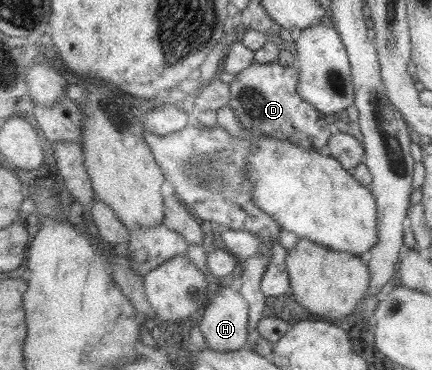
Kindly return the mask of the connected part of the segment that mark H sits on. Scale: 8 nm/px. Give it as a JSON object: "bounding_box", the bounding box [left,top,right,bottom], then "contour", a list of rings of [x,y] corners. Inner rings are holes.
{"bounding_box":[199,286,248,352],"contour":[[[220,286],[199,323],[207,348],[218,352],[243,349],[248,339],[248,306],[237,290]]]}

